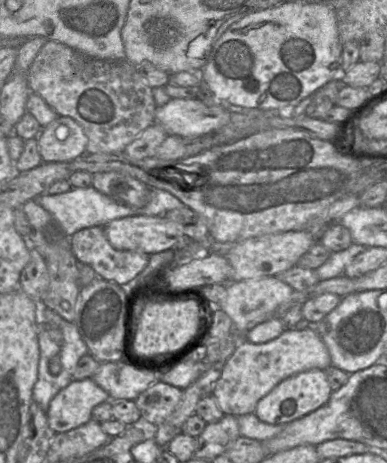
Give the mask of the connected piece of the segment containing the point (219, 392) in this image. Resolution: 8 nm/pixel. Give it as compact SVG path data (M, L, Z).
M314 326L304 330L285 329L279 337L266 343L243 340L225 363L212 396L225 415L251 414L258 402L282 381L300 372L326 370L331 365L329 351Z

